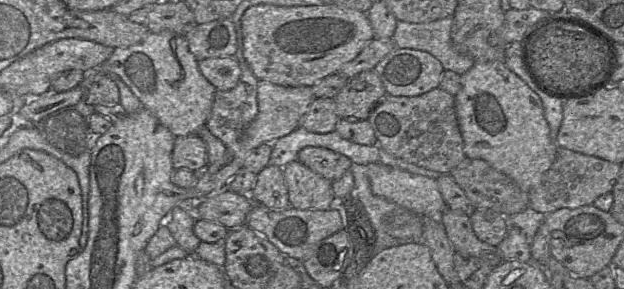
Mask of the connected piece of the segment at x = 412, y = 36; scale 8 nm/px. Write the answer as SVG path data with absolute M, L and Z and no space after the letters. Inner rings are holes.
M453 17L428 23L407 23L397 20L392 37L396 48L424 51L435 57L444 70L465 74L475 60L455 49L451 40Z

